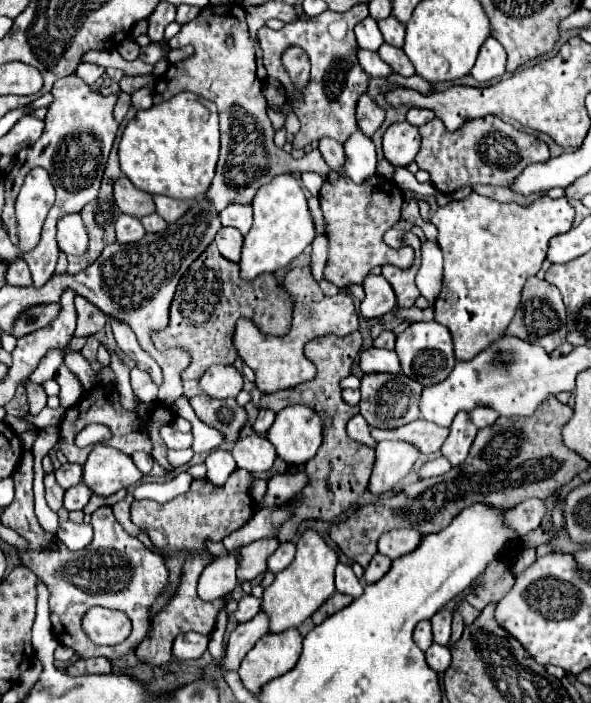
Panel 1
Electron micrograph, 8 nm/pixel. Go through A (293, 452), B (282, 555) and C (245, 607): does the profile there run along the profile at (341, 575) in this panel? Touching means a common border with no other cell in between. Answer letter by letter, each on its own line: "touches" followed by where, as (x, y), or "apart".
A: apart
B: apart
C: apart

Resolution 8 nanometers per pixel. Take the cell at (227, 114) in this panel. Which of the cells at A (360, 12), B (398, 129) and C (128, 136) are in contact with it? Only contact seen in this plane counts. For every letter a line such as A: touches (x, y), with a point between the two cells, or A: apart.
A: touches (262, 60)
B: apart
C: touches (219, 126)

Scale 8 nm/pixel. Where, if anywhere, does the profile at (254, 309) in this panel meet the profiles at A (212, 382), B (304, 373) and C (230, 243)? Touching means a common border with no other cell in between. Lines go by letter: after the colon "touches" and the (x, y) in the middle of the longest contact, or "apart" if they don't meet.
A: touches (213, 365)
B: touches (259, 328)
C: touches (222, 255)

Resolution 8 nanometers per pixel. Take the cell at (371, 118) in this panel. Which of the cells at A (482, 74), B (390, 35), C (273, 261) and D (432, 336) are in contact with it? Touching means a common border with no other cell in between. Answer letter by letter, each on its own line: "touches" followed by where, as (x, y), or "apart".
A: apart
B: apart
C: apart
D: apart

